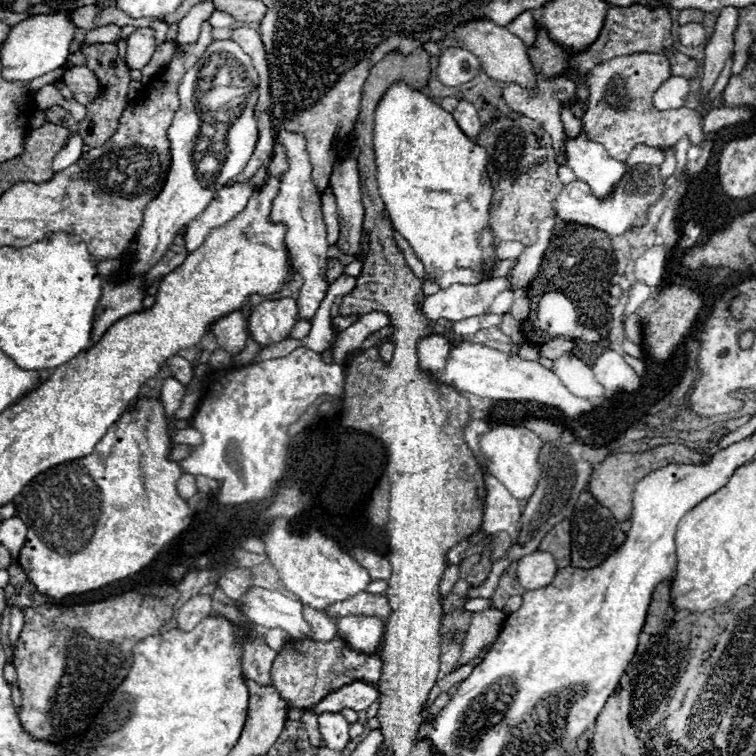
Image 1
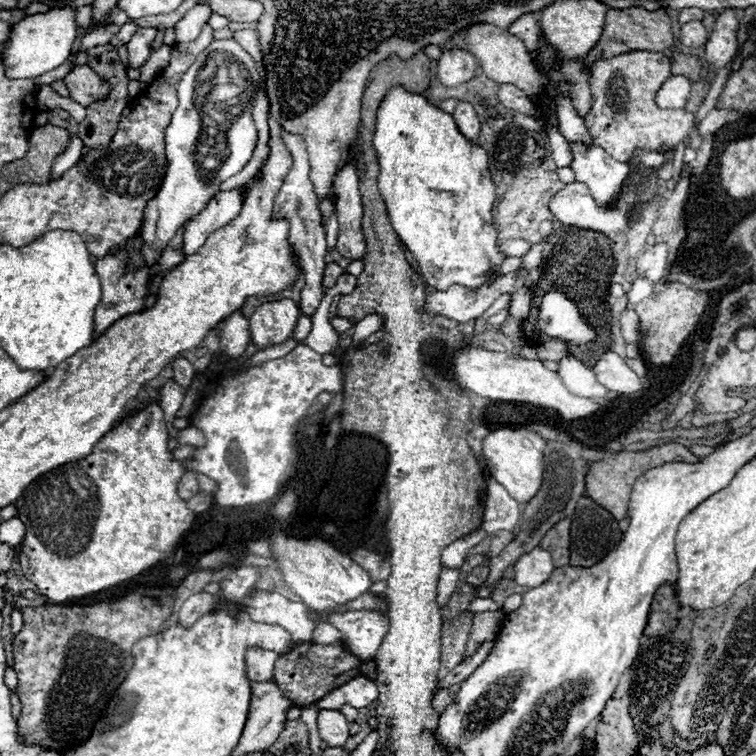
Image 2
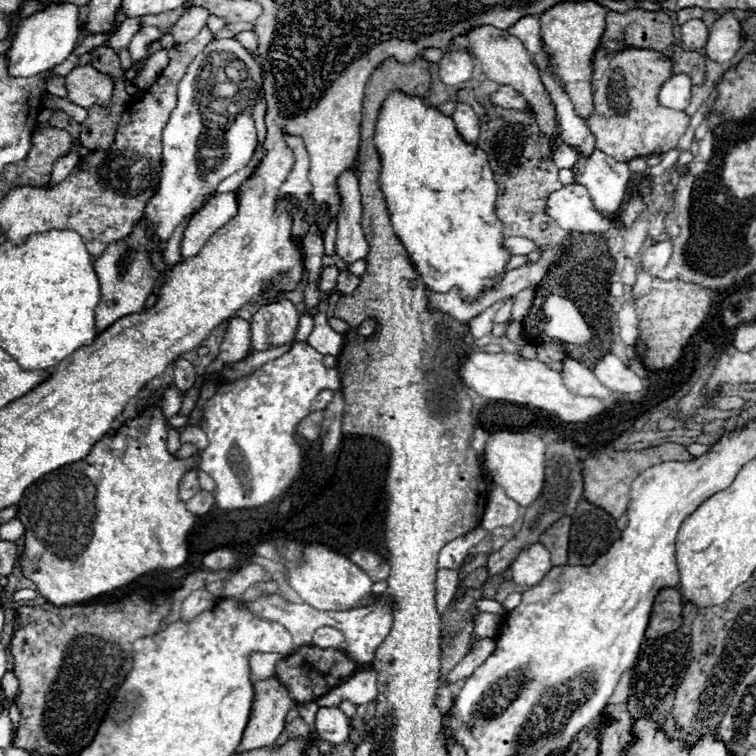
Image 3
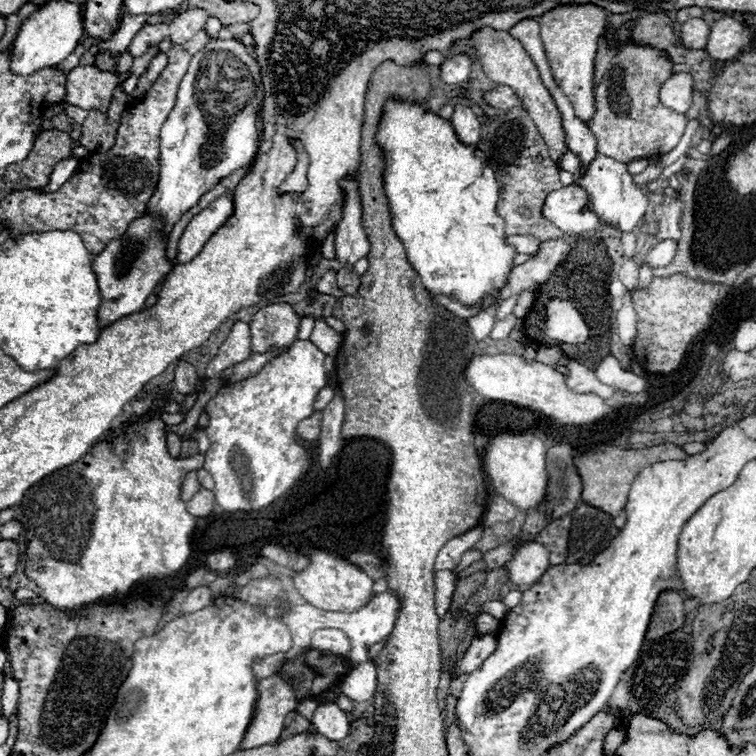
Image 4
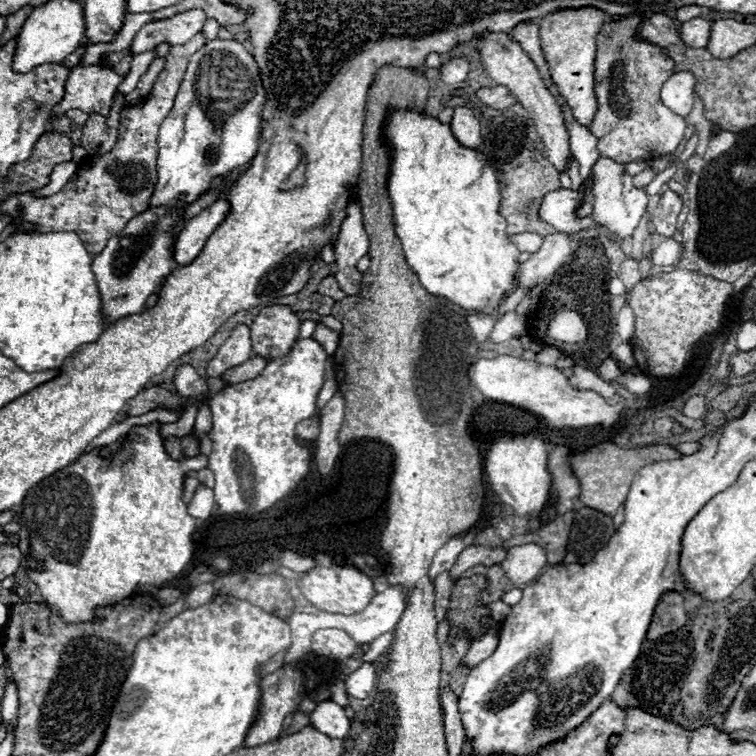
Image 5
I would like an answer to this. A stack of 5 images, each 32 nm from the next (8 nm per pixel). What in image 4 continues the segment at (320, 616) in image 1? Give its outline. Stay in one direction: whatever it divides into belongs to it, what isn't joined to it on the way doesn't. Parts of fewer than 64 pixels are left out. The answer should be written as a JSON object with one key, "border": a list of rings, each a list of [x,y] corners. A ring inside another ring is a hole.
{"border":[[[322,628],[322,630],[316,630],[316,634],[312,636],[312,648],[316,648],[316,650],[334,650],[334,654],[348,656],[350,642],[348,642],[346,634],[340,632],[340,630]]]}

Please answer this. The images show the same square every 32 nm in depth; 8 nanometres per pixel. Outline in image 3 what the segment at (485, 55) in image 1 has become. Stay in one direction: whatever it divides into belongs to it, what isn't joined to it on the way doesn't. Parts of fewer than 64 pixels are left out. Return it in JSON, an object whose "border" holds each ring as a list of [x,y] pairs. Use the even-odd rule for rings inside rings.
{"border":[[[490,24],[472,28],[472,30],[466,34],[466,38],[468,38],[470,52],[478,58],[484,74],[486,74],[490,80],[494,80],[494,82],[498,82],[498,84],[510,84],[510,86],[518,88],[518,92],[524,94],[526,102],[530,104],[530,108],[532,108],[532,112],[534,112],[532,118],[538,122],[542,134],[544,134],[544,136],[560,134],[560,130],[558,130],[558,120],[556,120],[556,110],[554,110],[552,100],[550,100],[550,96],[548,96],[542,80],[540,80],[540,72],[538,72],[538,68],[536,68],[536,64],[534,64],[534,58],[528,54],[528,50],[524,48],[524,44],[522,44],[518,38],[514,38],[512,34],[508,34],[506,30],[498,30],[498,28],[494,28],[494,26],[490,26]]]}

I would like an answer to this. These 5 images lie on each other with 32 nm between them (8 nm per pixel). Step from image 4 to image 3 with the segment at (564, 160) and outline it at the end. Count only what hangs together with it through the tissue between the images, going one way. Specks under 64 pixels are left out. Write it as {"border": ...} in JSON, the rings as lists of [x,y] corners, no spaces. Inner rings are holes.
{"border":[[[558,138],[552,142],[552,158],[554,158],[558,168],[570,168],[572,170],[574,162],[576,162],[576,152],[562,138]]]}

